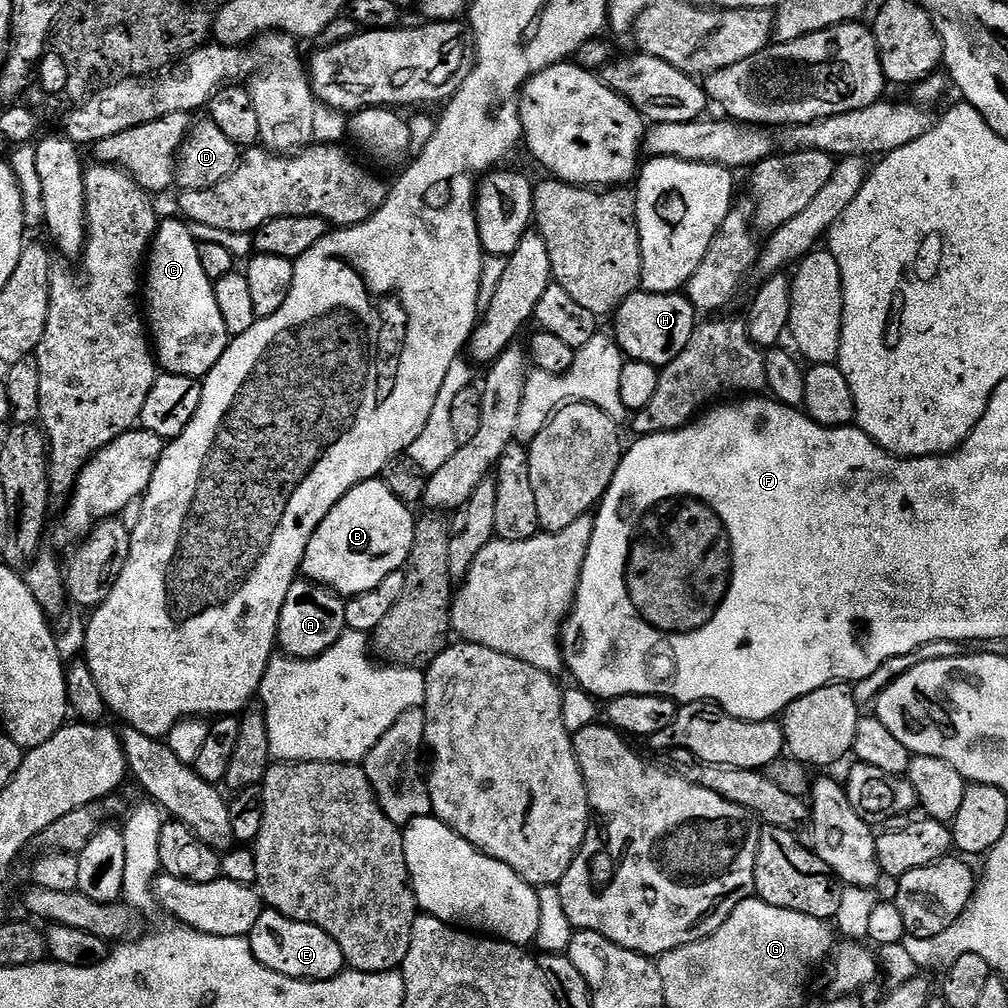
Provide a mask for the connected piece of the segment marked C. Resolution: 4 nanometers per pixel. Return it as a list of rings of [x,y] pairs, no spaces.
[[[175,219],[159,221],[146,257],[146,320],[159,367],[167,374],[203,378],[222,358],[230,337],[218,310],[214,282],[202,271],[192,229],[183,219]]]

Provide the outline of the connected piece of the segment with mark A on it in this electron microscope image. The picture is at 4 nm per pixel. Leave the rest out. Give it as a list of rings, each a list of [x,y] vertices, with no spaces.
[[[298,578],[290,586],[286,594],[286,602],[278,618],[276,642],[279,651],[285,656],[293,656],[296,660],[309,660],[334,646],[338,638],[346,630],[345,601],[331,588]]]

